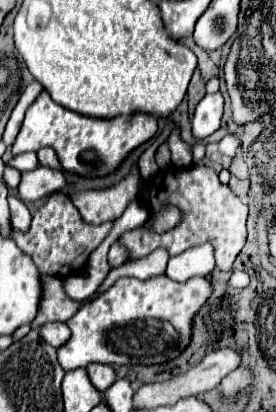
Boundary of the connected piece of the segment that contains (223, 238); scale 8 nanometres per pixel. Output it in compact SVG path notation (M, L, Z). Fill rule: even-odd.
M193 165L191 169L163 171L161 177L157 177L151 183L149 207L157 207L157 211L163 211L167 205L179 207L183 211L183 221L175 229L171 229L163 235L151 233L145 225L141 225L133 231L127 231L119 239L119 243L129 249L131 257L141 259L141 257L149 255L151 251L155 251L157 247L167 249L169 255L179 255L189 247L211 243L215 247L217 271L223 271L223 273L231 271L233 261L239 255L239 251L243 249L245 237L247 237L247 229L245 229L247 213L249 213L247 203L241 197L237 197L235 193L231 193L231 189L227 185L221 185L217 173L211 167ZM159 179L161 179L161 187L157 187Z

